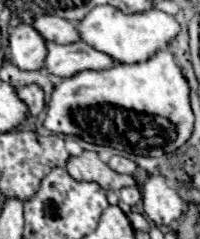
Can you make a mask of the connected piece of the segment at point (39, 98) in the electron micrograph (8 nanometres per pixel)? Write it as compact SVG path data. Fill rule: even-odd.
M26 84L26 86L18 88L18 96L26 102L32 118L42 112L42 108L44 108L44 92L42 92L42 88L38 88L38 84Z

